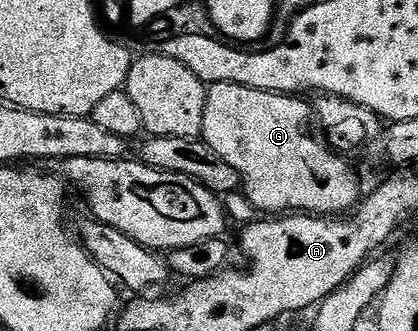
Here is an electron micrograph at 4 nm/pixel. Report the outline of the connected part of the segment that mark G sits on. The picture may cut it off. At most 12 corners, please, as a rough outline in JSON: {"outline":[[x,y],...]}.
{"outline":[[209,86],[203,140],[262,213],[338,217],[351,165],[300,97]]}

